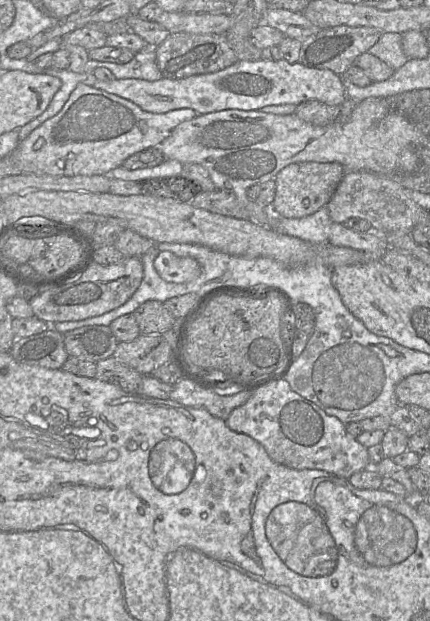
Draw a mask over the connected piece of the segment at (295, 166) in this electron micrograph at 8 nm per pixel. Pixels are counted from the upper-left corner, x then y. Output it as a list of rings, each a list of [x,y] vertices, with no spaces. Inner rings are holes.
[[[299,162],[287,165],[275,177],[273,211],[286,218],[302,218],[315,213],[330,201],[346,171],[338,162]]]

